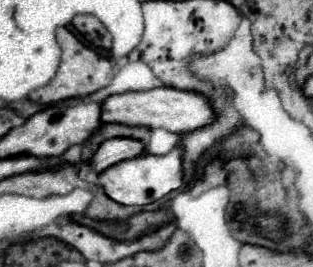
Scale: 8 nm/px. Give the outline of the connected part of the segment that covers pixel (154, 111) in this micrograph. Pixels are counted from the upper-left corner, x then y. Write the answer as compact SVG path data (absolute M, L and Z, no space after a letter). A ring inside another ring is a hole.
M153 88L153 90L131 90L123 94L107 96L101 102L101 122L103 124L125 124L125 126L145 126L145 128L165 128L175 134L185 134L207 126L213 120L213 110L201 94L173 90L173 88Z

